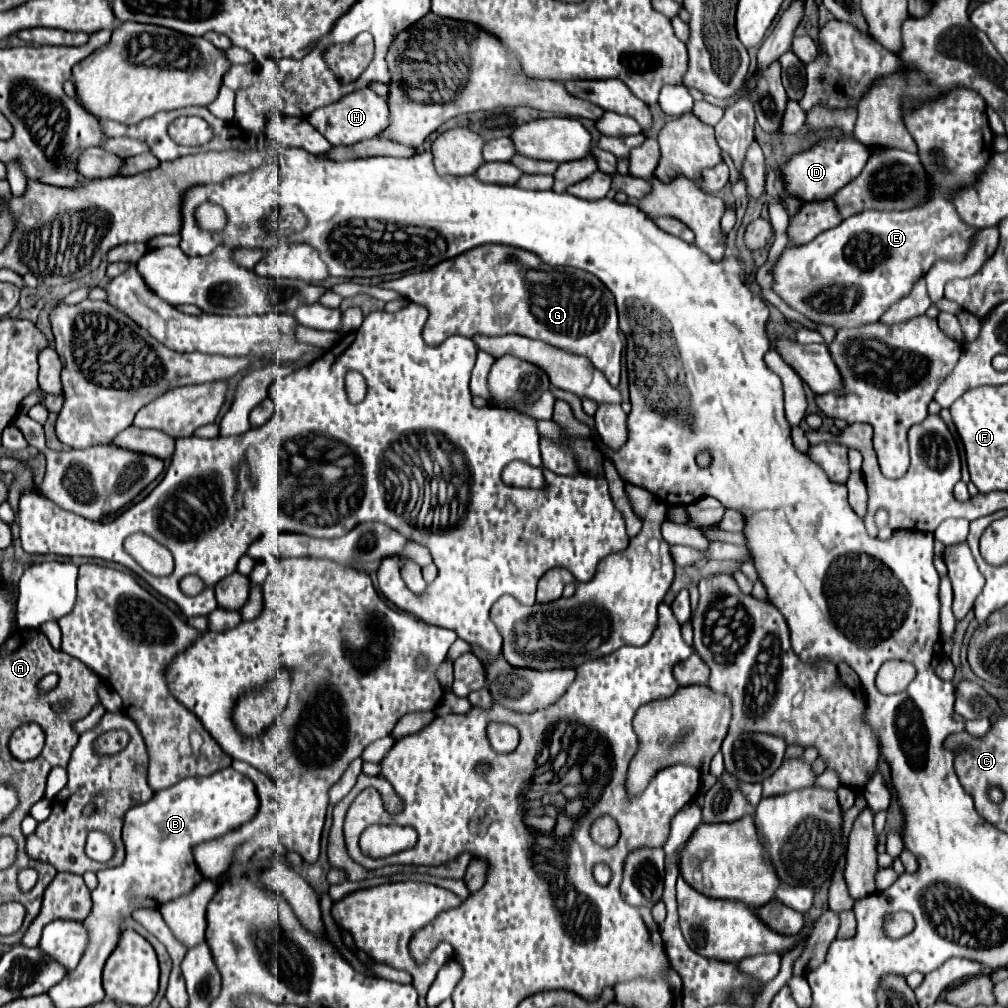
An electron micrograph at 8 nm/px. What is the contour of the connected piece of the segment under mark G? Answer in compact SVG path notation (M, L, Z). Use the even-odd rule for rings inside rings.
M486 244L430 270L384 282L382 288L392 288L430 312L422 331L428 346L438 346L456 332L468 338L474 334L520 334L588 356L606 380L618 386L622 340L618 336L616 304L612 292L590 272L542 264L538 256L520 252L520 248Z

